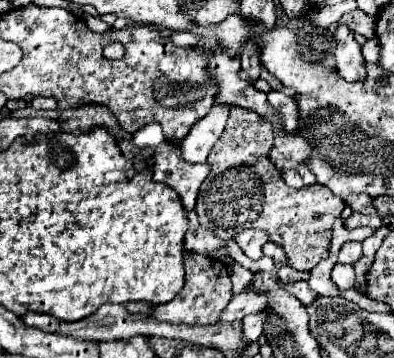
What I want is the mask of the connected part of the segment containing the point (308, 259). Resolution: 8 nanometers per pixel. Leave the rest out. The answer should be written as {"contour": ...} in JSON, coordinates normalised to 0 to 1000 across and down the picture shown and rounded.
{"contour":[[[584,302],[579,346],[528,436],[538,480],[508,520],[508,559],[497,570],[503,615],[558,665],[599,665],[629,637],[675,642],[685,670],[721,693],[741,749],[787,760],[812,726],[832,721],[848,620],[878,570],[832,525],[746,531],[726,520],[680,441],[695,369],[655,330],[619,302]]]}

